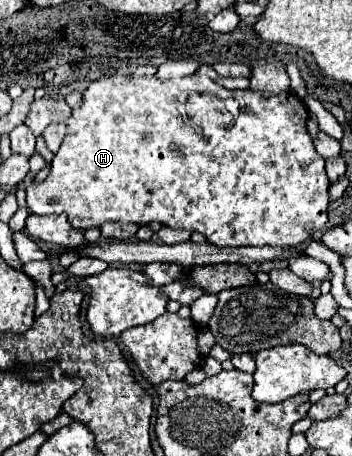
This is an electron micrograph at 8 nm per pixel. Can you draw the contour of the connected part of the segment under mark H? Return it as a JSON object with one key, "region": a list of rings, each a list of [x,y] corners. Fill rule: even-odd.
{"region":[[[109,75],[89,83],[83,91],[83,101],[67,119],[65,139],[51,161],[47,179],[27,185],[27,207],[37,215],[65,213],[77,229],[107,221],[137,225],[159,221],[171,229],[199,231],[217,247],[297,247],[325,227],[331,185],[325,175],[325,159],[315,151],[307,133],[307,119],[309,111],[303,99],[291,91],[263,97],[249,89],[227,91],[201,75],[167,81]],[[197,93],[239,101],[239,117],[231,114],[233,123],[227,127],[193,125],[183,103]]]}

